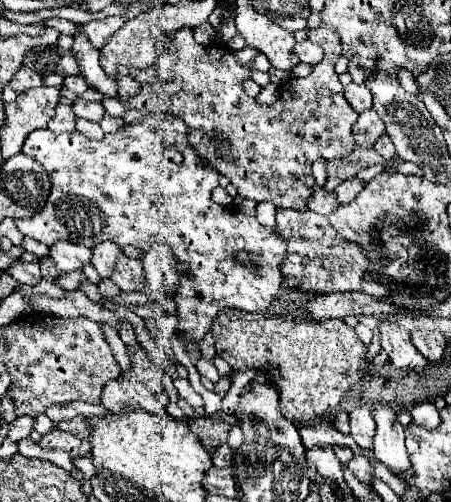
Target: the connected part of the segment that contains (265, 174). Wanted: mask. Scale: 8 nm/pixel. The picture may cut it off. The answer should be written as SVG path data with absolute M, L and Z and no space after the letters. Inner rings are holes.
M318 26L308 32L308 38L324 48L322 62L314 66L308 78L292 78L280 90L280 98L268 106L258 104L242 90L242 82L250 78L252 64L242 66L228 48L216 42L210 46L202 46L192 38L192 28L180 28L172 34L172 40L163 42L156 38L154 46L158 54L155 63L157 81L143 84L140 94L128 100L128 108L147 109L149 114L145 117L173 114L184 120L188 126L188 142L196 148L196 154L206 158L210 166L224 174L238 188L238 196L250 198L254 202L272 202L278 208L306 210L308 200L314 194L314 160L343 159L349 156L354 148L352 126L358 118L354 108L348 106L344 98L344 88L338 82L338 74L334 70L334 64L342 52L338 34L330 26Z

